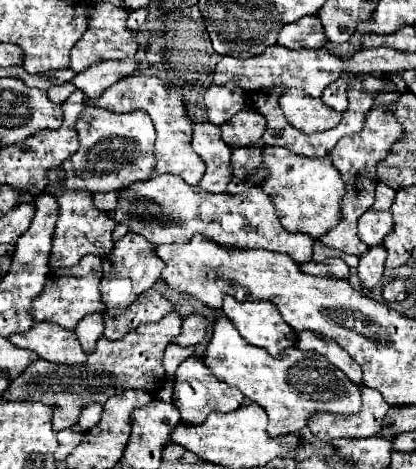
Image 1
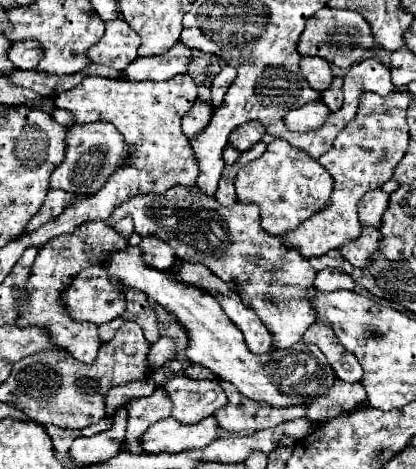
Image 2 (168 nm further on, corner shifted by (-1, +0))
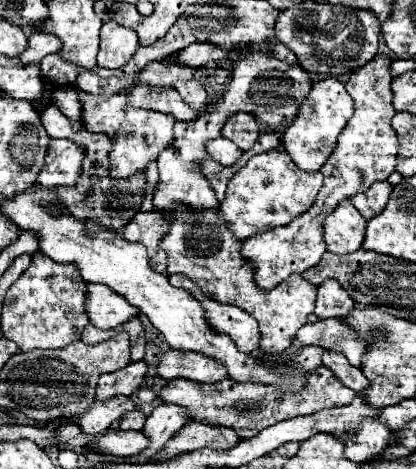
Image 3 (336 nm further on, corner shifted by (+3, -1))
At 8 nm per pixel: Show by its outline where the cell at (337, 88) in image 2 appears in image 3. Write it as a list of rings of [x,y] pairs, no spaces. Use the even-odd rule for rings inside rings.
[[[326,78],[314,84],[312,92],[310,92],[310,100],[306,100],[306,104],[302,104],[300,108],[300,120],[304,124],[292,124],[286,132],[284,132],[284,146],[286,152],[290,154],[290,158],[296,162],[298,168],[302,170],[320,170],[320,166],[326,162],[328,154],[334,150],[336,138],[342,132],[342,128],[346,126],[346,122],[350,120],[354,112],[354,100],[352,96],[346,92],[344,84],[338,82],[336,78]]]

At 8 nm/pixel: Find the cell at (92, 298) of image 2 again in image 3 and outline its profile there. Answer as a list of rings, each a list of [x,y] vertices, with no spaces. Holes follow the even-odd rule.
[[[88,284],[86,314],[96,328],[110,330],[136,316],[138,308],[130,306],[124,296],[104,284]]]

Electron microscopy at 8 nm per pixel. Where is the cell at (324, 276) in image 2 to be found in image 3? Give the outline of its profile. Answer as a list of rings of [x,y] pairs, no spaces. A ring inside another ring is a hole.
[[[328,278],[318,286],[318,296],[316,296],[316,314],[320,318],[336,318],[354,306],[354,300],[346,290],[342,290],[340,282],[336,278]]]

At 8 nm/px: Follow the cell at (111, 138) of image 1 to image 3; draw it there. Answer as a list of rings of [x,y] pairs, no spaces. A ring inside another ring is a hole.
[[[66,138],[50,140],[46,164],[38,174],[38,184],[42,188],[74,186],[82,176],[84,156],[86,156],[86,150],[72,140],[66,140]]]

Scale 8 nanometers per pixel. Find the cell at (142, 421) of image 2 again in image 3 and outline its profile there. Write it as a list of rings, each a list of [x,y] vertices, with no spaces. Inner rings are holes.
[[[134,408],[130,412],[126,412],[126,416],[122,416],[120,420],[120,430],[142,430],[146,422],[146,414],[142,412],[142,408]]]

